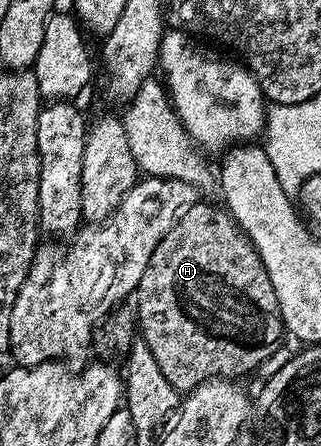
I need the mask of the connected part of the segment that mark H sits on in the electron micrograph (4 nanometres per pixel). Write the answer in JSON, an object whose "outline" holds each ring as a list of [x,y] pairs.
{"outline":[[[199,200],[196,205],[183,210],[174,222],[173,228],[164,236],[164,240],[160,240],[160,244],[156,244],[156,252],[152,252],[152,260],[148,260],[148,268],[144,268],[144,276],[138,285],[137,298],[136,326],[140,331],[140,336],[148,344],[148,348],[152,348],[152,356],[156,356],[156,364],[160,364],[160,372],[164,372],[164,376],[168,376],[170,383],[179,392],[189,392],[208,378],[238,376],[234,374],[246,374],[249,370],[250,373],[257,371],[261,362],[268,360],[268,356],[272,356],[272,352],[276,352],[284,342],[280,304],[277,303],[276,291],[272,288],[272,281],[269,279],[268,272],[265,271],[260,256],[229,213],[220,206],[219,208],[209,206],[206,200]]]}

